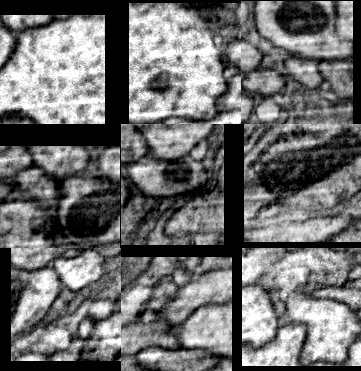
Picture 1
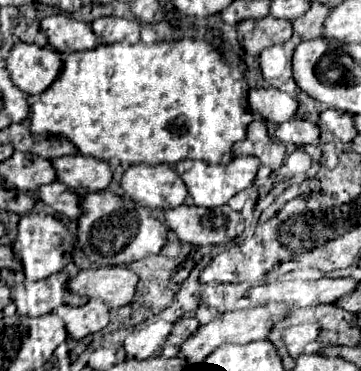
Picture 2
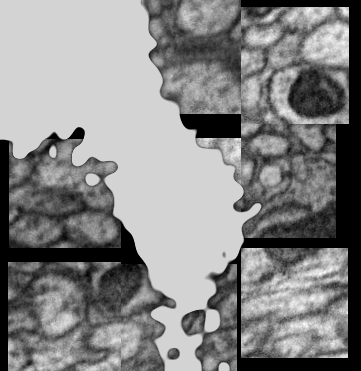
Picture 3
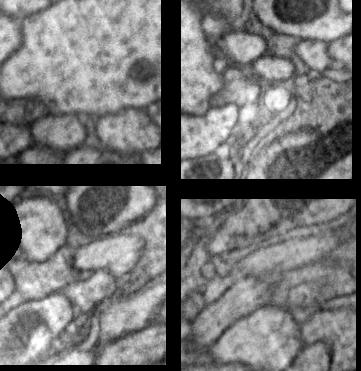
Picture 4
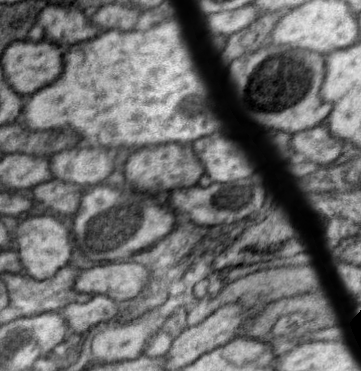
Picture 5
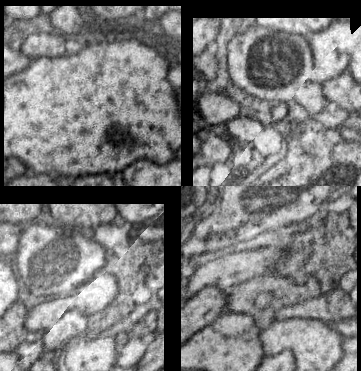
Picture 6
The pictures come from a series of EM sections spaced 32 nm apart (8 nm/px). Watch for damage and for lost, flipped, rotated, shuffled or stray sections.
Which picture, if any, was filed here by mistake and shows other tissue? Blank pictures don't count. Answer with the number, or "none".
none

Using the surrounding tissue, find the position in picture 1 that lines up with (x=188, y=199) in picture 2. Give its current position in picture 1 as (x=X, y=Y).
(x=150, y=152)

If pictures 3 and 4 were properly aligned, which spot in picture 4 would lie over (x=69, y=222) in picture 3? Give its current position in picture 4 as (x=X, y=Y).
(x=34, y=130)

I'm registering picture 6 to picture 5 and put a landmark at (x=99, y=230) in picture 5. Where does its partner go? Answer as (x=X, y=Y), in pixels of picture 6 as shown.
(x=41, y=266)

